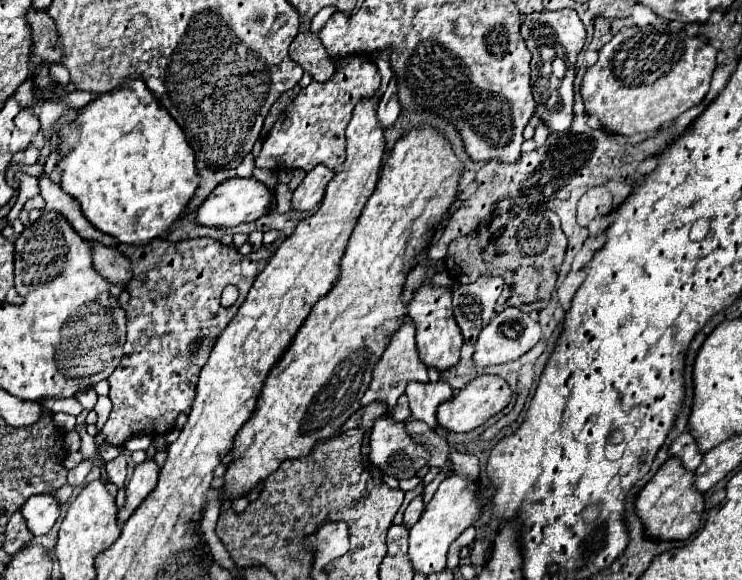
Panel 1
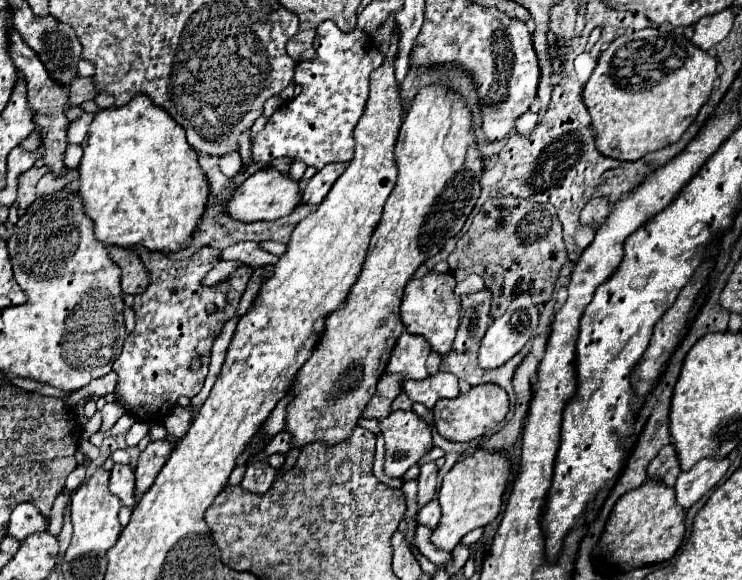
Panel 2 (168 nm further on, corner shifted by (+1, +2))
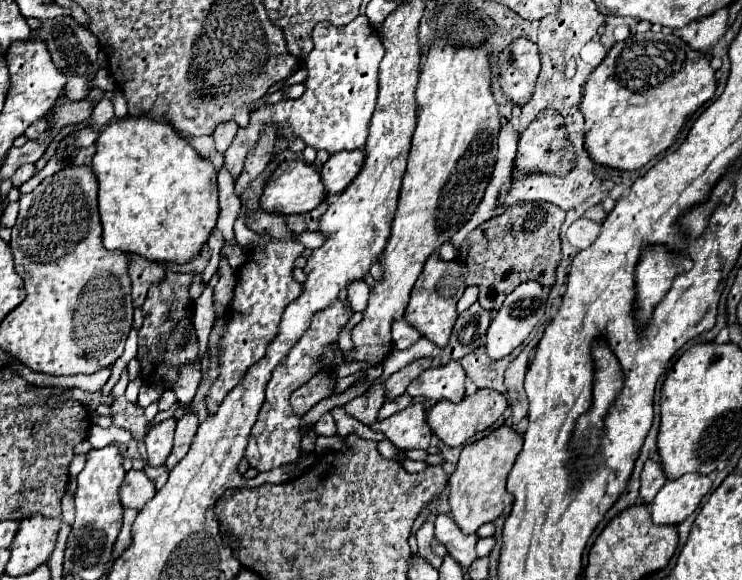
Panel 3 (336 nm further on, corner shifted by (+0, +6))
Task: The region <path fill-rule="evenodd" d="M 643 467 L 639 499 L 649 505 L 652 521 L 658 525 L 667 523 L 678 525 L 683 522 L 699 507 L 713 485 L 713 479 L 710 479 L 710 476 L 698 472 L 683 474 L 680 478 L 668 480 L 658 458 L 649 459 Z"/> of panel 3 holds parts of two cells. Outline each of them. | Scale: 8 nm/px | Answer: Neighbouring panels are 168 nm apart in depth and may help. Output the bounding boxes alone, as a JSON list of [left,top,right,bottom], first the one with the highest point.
[[640,459,668,504],[649,472,712,525]]

